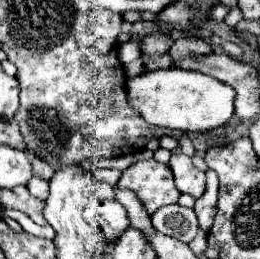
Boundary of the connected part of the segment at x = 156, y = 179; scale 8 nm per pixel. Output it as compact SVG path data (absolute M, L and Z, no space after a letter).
M154 159L138 161L126 171L122 171L118 187L134 191L148 215L152 215L164 205L176 203L180 197L174 187L174 175L170 173L170 167Z

